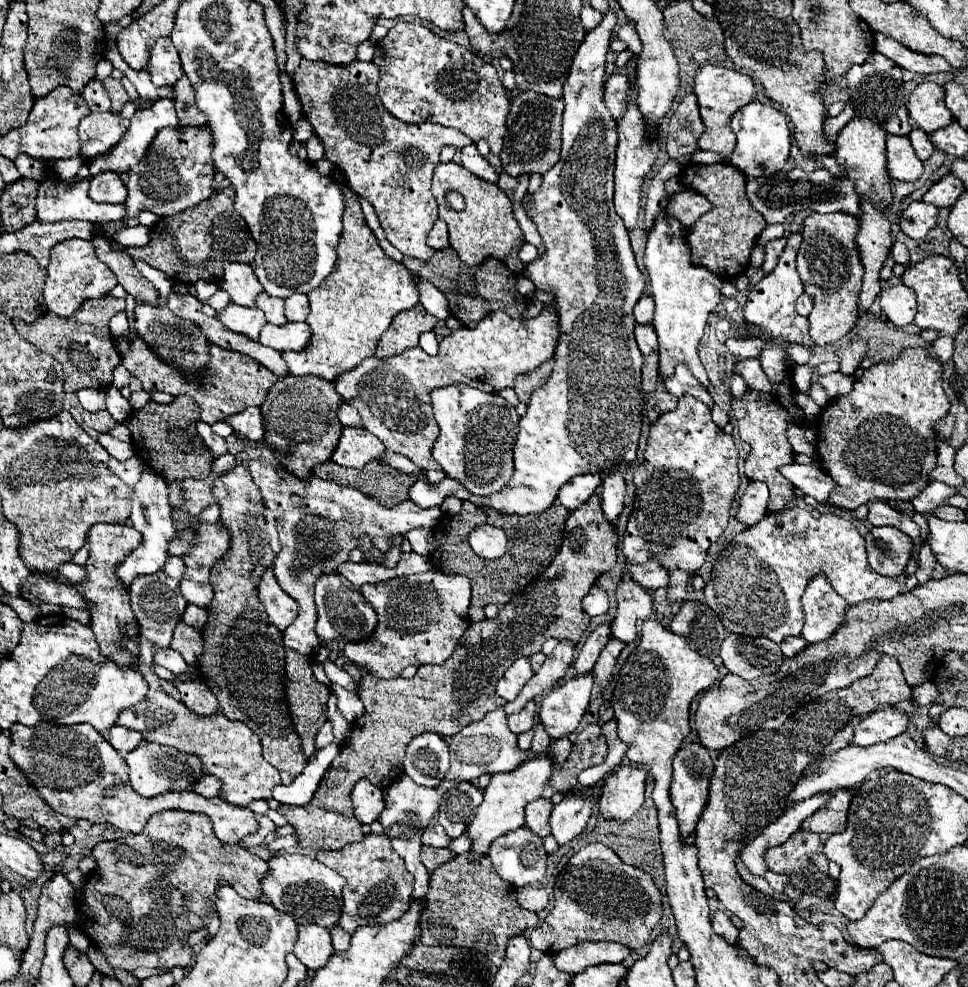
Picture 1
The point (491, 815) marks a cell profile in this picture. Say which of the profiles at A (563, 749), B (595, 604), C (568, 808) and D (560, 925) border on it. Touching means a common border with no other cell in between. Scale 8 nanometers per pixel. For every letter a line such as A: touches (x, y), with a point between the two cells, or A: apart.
A: touches (550, 757)
B: apart
C: apart
D: apart

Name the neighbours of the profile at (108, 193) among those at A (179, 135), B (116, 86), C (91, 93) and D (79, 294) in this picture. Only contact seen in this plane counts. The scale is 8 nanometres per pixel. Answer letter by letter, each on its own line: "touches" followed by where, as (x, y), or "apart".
A: touches (126, 189)
B: apart
C: apart
D: apart

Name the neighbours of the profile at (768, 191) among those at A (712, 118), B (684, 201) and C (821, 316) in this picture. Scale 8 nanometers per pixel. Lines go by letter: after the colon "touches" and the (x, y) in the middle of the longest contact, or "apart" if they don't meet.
A: apart
B: apart
C: touches (834, 212)

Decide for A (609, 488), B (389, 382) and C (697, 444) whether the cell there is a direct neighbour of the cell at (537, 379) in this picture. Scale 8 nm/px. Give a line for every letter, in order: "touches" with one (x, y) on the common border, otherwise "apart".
A: apart
B: touches (531, 371)
C: apart

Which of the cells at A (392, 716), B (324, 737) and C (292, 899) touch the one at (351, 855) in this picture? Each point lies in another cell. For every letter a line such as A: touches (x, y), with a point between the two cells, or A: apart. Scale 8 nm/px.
A: touches (341, 848)
B: apart
C: touches (341, 889)

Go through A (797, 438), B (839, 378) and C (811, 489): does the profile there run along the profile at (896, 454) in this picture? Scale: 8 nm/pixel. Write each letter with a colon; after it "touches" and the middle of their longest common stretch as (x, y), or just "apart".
A: touches (816, 450)
B: touches (847, 393)
C: touches (834, 488)

